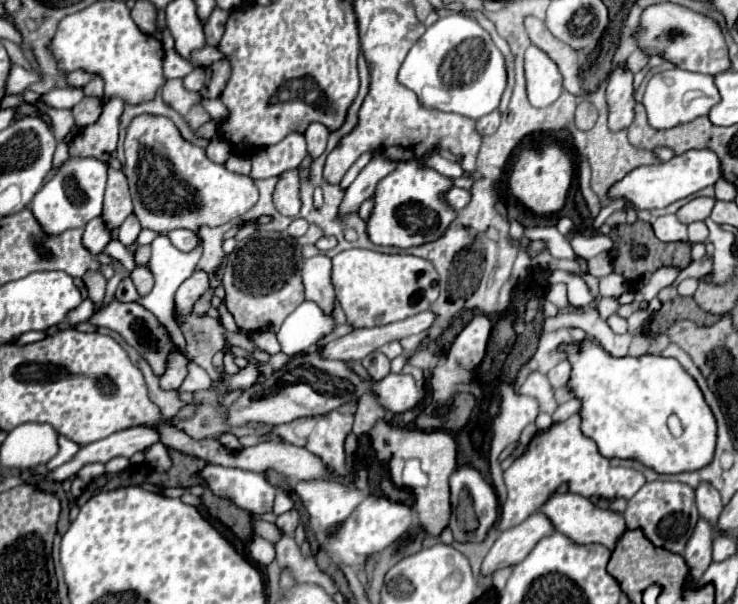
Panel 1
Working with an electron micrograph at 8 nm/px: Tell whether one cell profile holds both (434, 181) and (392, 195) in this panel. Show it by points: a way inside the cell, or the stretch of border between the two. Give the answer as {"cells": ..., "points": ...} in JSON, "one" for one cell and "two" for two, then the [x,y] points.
{"cells":"one","points":[[405,190]]}

